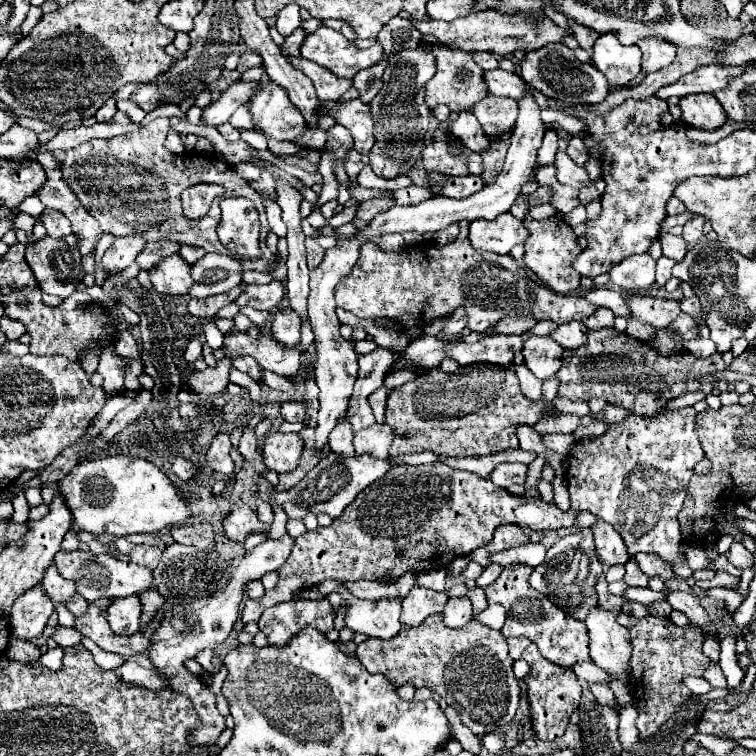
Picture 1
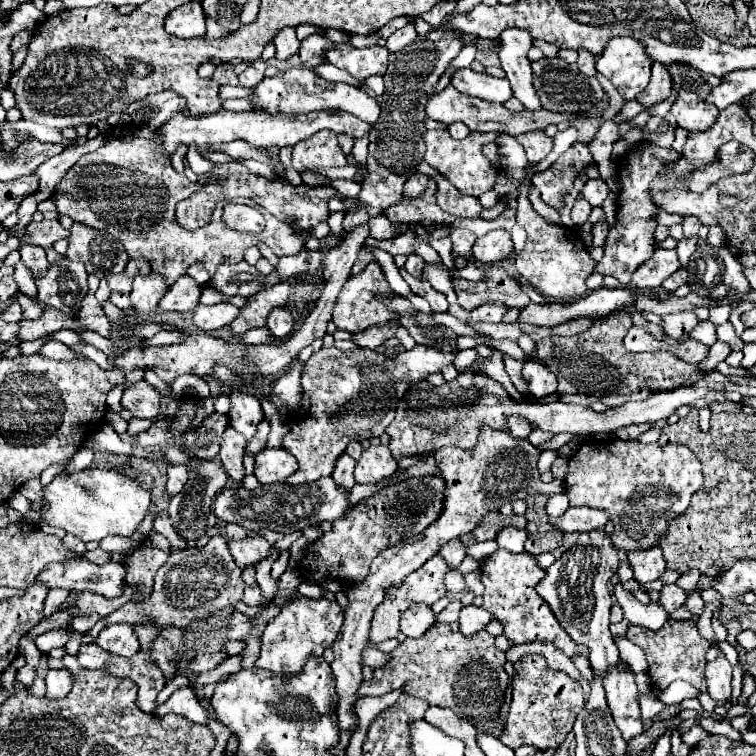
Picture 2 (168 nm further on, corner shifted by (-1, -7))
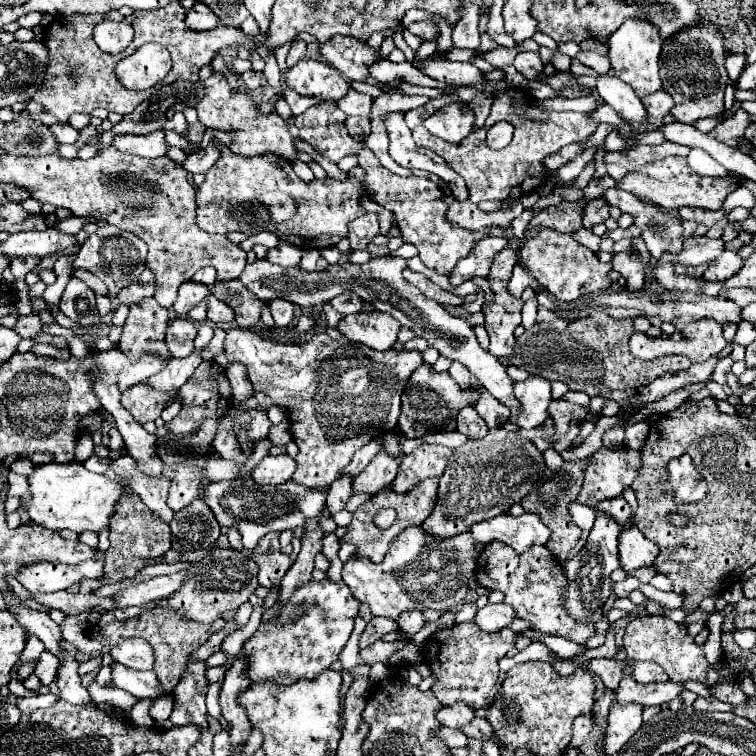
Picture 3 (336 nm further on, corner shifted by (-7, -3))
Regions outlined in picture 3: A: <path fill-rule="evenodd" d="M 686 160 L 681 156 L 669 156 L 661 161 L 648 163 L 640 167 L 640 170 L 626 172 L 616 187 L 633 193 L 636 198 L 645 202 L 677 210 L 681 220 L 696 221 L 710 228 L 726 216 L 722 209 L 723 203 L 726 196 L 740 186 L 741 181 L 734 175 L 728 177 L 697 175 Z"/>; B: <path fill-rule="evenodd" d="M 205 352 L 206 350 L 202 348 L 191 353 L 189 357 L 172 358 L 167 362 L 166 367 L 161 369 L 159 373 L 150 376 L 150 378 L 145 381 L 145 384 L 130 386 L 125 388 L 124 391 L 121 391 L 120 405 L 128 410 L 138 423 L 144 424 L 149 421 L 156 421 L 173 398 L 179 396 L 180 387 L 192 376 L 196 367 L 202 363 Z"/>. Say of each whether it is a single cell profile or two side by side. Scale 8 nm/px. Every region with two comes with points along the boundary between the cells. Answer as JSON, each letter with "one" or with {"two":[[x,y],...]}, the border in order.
{"A":{"two":[[721,208],[709,209],[685,205],[677,210]]},"B":{"two":[[145,384],[148,383],[157,389],[165,391],[171,389],[178,390]]}}

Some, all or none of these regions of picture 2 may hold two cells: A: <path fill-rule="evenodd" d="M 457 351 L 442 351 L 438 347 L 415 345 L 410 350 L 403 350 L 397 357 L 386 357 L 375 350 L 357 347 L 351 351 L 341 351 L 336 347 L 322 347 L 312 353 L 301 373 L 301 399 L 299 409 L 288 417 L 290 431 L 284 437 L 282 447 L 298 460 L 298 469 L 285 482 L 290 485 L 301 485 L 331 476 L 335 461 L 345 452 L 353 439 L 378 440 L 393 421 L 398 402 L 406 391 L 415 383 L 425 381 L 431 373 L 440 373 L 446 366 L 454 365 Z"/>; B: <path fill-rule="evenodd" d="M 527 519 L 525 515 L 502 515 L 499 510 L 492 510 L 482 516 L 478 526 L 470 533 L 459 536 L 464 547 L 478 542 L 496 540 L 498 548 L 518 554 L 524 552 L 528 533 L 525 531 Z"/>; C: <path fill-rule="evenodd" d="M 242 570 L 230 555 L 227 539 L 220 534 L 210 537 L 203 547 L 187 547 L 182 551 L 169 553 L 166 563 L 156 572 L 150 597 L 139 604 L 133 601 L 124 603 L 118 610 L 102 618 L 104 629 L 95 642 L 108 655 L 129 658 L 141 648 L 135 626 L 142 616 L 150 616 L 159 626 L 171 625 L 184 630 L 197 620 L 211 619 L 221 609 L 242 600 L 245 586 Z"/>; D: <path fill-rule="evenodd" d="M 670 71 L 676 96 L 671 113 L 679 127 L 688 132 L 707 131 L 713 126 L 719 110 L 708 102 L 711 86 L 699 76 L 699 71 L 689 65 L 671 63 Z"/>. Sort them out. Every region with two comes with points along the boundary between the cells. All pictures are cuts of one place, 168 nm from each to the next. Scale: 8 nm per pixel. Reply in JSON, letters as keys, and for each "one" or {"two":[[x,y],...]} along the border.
{"A":"one","B":{"two":[[525,529],[511,525],[503,527],[497,533],[496,539]]},"C":{"two":[[135,625],[131,622],[123,621],[104,627]]},"D":"one"}

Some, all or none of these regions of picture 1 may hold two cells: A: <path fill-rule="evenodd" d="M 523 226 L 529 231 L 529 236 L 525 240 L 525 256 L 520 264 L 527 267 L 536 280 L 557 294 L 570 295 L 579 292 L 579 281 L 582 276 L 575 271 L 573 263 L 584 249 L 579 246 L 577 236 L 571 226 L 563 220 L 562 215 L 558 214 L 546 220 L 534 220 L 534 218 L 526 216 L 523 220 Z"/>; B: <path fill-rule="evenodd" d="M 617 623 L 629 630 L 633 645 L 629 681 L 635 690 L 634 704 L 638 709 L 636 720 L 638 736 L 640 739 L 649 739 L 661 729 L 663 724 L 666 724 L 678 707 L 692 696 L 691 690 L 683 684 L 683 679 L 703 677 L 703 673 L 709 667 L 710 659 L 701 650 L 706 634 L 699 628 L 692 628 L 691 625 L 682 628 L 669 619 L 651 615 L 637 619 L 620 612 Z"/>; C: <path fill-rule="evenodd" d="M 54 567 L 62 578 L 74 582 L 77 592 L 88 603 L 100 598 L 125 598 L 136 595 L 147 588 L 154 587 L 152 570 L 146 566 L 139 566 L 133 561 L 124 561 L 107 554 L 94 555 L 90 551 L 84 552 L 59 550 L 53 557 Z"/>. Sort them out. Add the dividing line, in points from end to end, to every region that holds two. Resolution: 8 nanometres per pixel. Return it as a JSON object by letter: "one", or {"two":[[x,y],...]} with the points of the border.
{"A":"one","B":"one","C":"one"}

